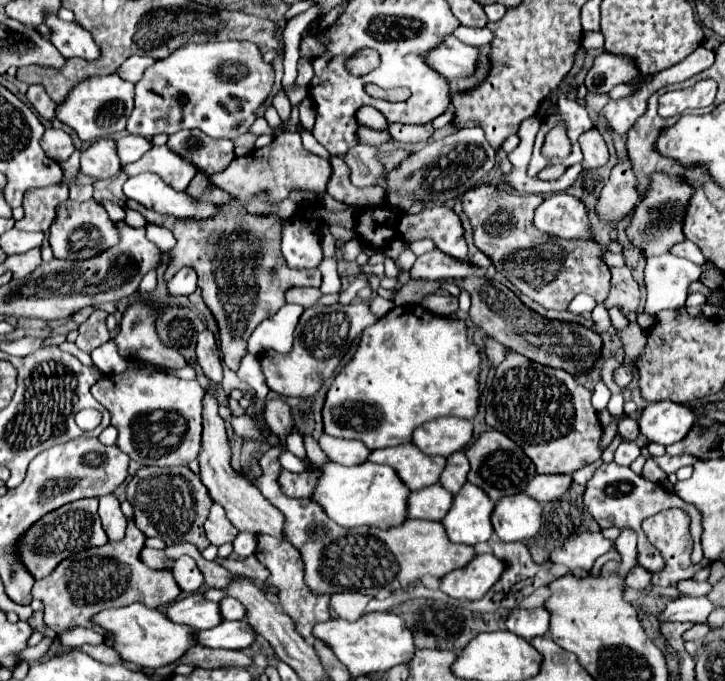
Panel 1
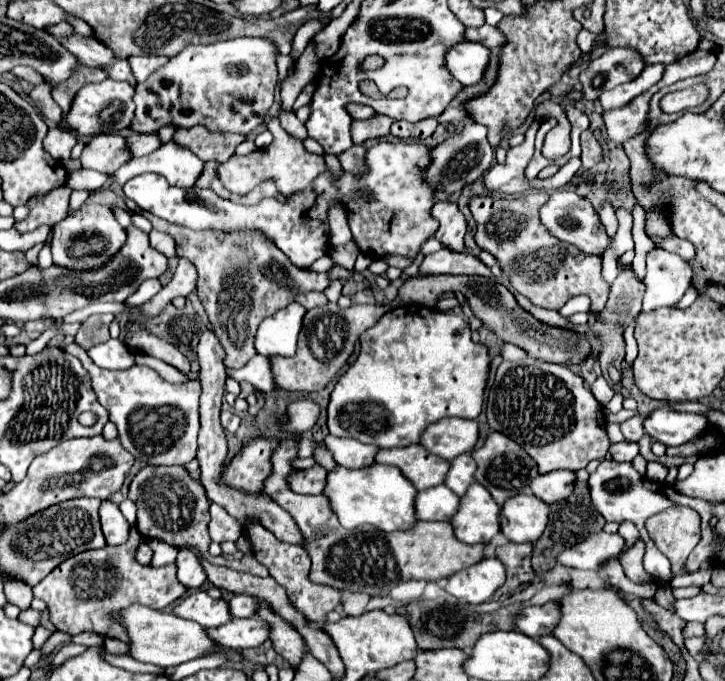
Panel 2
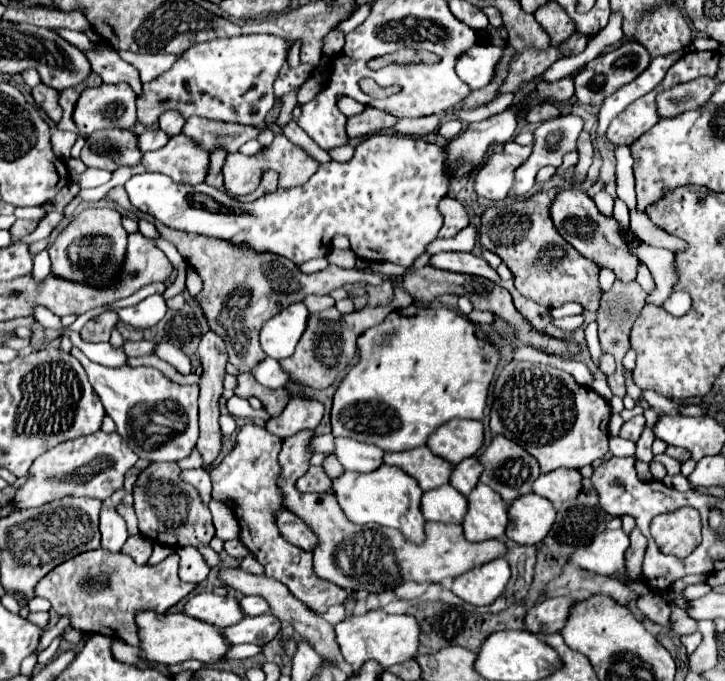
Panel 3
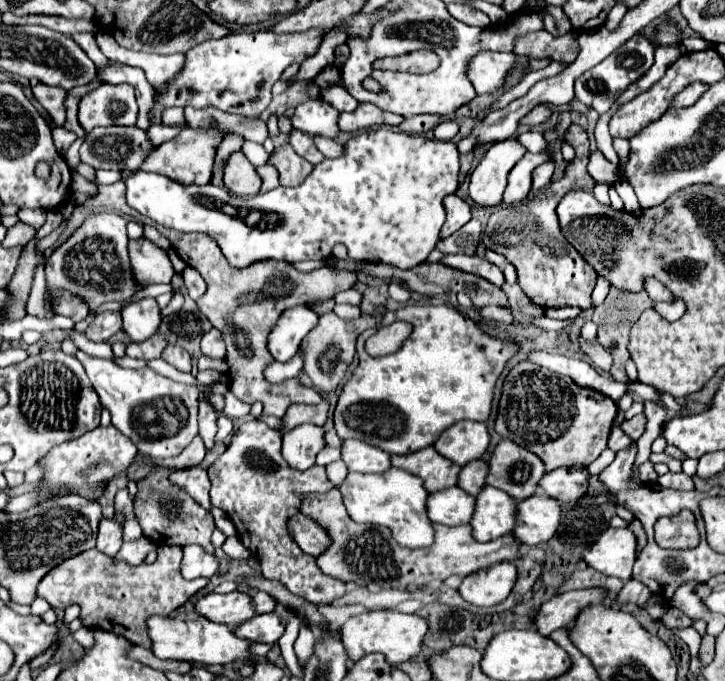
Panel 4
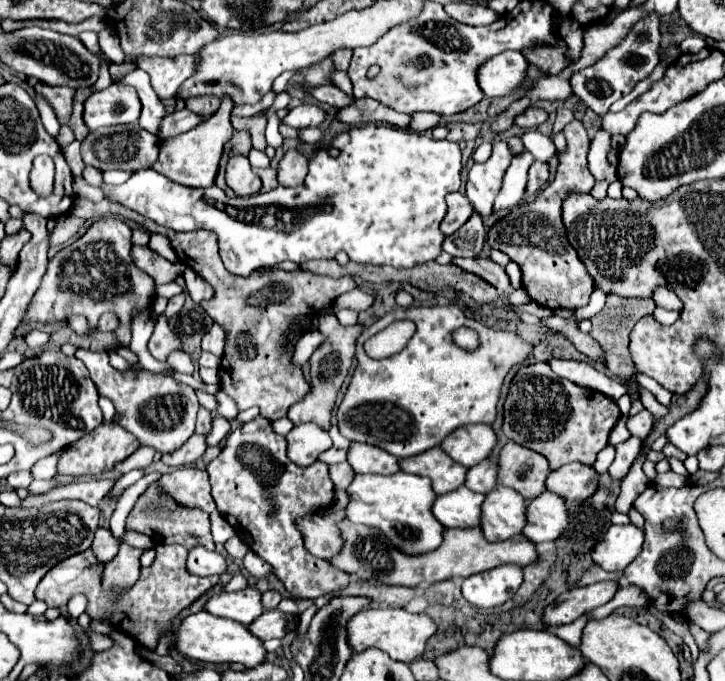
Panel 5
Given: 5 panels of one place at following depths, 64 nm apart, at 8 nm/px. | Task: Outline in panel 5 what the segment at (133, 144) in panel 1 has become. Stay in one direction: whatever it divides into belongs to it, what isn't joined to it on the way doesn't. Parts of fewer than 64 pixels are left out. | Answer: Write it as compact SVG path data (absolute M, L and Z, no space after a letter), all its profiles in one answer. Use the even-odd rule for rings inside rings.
M186 108L180 110L180 112L168 114L168 116L160 122L158 138L160 138L160 140L166 140L166 138L172 138L172 136L178 136L178 134L194 128L198 122L202 122L202 120L200 120L196 114L188 112Z

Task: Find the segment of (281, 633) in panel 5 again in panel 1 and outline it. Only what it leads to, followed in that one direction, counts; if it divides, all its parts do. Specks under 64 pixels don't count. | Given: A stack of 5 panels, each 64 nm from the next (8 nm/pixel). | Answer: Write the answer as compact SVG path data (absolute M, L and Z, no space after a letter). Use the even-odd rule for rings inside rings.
M222 622L216 628L210 630L198 630L196 632L196 642L198 646L206 648L230 648L230 650L244 650L248 648L256 638L256 632L240 622Z

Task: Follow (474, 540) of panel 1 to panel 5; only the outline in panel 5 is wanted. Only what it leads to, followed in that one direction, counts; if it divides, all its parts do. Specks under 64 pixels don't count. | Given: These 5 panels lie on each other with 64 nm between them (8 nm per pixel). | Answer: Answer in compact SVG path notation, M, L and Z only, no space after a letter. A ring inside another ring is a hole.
M498 486L490 490L482 502L480 528L486 540L498 542L520 534L524 526L526 500L510 488Z

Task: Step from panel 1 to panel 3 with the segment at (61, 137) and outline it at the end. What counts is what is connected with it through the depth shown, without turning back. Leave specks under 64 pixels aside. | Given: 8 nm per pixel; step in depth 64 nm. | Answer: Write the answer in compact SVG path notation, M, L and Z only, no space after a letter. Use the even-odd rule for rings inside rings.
M52 128L52 138L50 138L52 152L60 160L68 160L70 158L70 150L72 150L76 138L78 138L78 134L74 134L74 132L62 132L58 128Z

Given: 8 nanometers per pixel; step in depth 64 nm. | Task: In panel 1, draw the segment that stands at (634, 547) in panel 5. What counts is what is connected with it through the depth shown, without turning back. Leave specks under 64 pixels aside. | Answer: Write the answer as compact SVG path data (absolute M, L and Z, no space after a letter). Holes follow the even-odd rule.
M584 532L566 542L564 546L558 546L550 552L550 562L564 564L570 570L590 570L594 566L594 560L602 554L606 554L614 544L602 536L602 532Z

